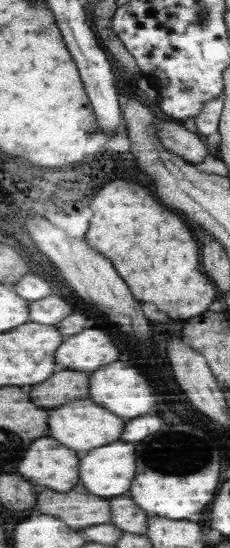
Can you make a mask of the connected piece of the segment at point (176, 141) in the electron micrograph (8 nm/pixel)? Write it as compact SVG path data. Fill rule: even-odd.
M157 120L155 129L162 135L163 147L191 164L201 164L207 159L207 146L199 133L189 131L183 124L171 120Z

